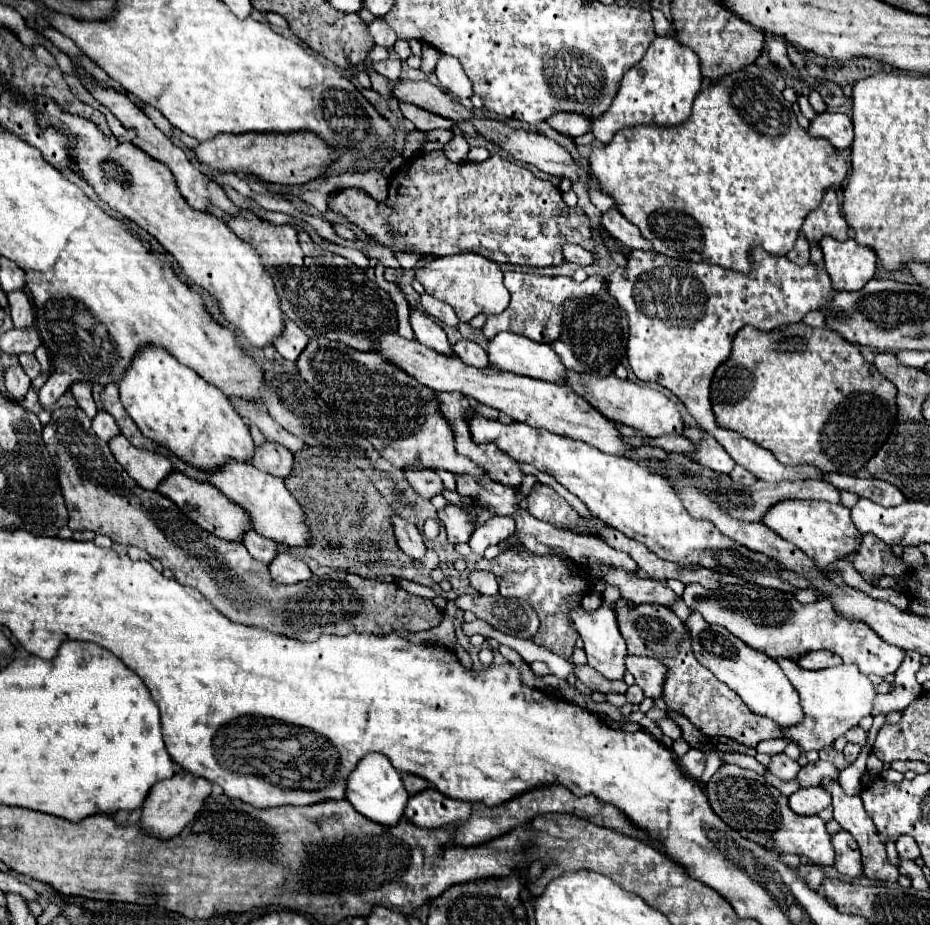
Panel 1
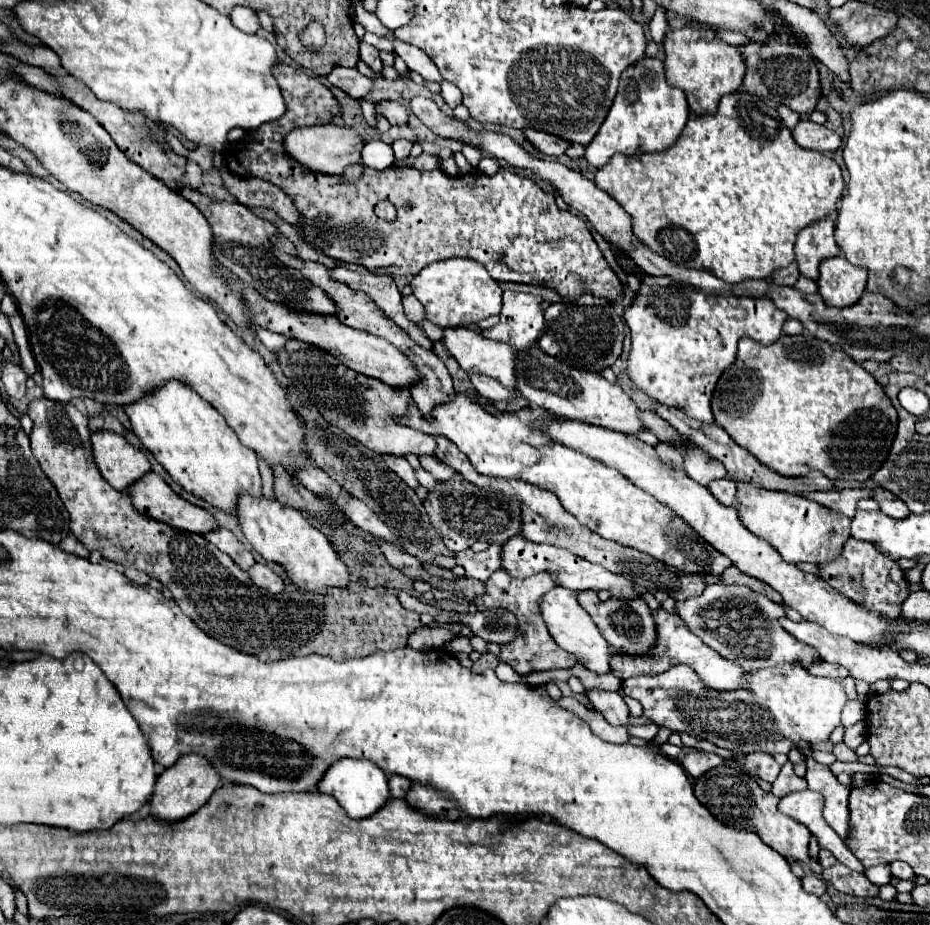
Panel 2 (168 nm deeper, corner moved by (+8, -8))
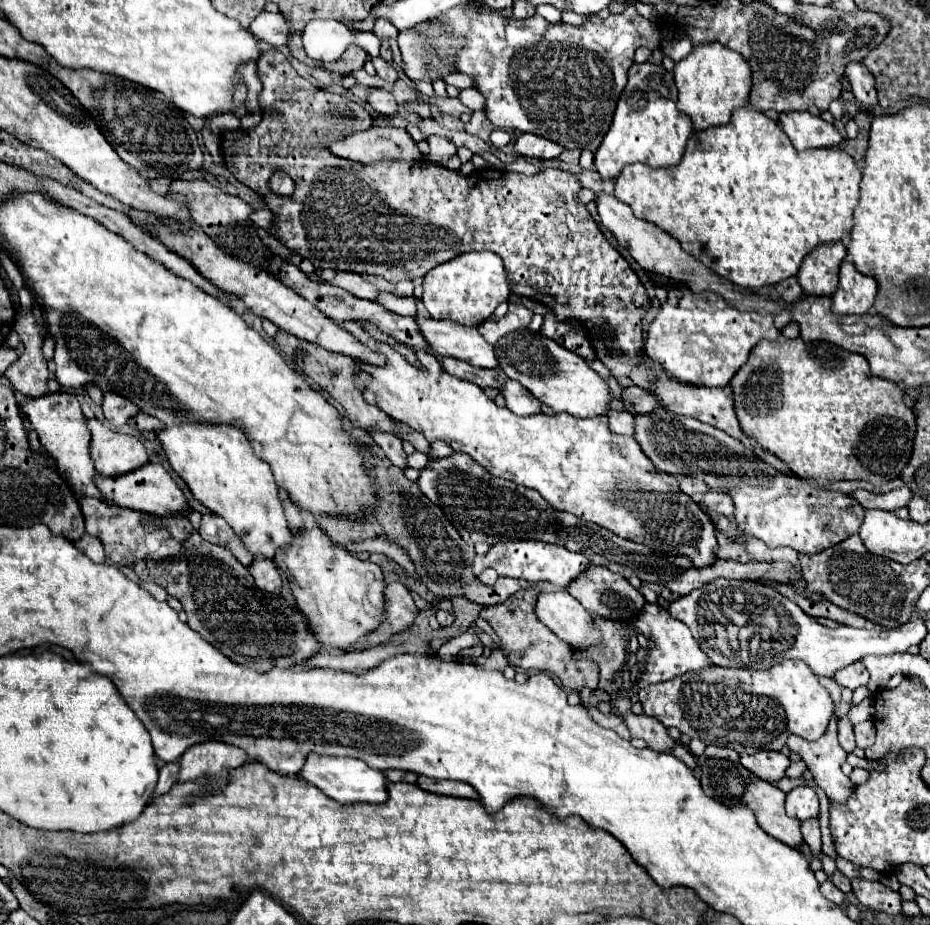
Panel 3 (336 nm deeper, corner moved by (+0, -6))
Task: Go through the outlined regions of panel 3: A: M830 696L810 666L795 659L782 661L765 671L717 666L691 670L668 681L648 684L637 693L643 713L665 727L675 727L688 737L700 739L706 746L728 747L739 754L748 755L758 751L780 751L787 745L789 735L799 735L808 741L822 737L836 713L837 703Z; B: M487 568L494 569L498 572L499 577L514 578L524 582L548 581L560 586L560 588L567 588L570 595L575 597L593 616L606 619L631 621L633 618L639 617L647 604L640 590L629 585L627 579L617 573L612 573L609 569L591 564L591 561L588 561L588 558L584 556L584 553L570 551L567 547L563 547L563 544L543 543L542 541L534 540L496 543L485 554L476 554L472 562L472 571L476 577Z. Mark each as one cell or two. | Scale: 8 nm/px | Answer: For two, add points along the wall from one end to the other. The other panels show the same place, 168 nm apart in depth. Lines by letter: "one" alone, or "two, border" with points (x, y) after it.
A: one
B: two, border (591, 564), (579, 575), (566, 587)

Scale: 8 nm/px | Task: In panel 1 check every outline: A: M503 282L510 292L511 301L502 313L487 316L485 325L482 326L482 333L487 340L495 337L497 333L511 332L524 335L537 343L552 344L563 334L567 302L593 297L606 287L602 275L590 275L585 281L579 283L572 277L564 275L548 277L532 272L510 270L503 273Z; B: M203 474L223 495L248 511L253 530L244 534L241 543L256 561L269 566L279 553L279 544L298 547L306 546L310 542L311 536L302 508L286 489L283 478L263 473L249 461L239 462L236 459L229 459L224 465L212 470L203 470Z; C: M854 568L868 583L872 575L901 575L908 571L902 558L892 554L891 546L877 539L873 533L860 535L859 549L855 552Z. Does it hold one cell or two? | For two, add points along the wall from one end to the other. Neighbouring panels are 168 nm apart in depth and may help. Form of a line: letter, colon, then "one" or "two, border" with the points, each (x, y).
A: one
B: two, border (253, 530), (266, 536), (279, 543)
C: one

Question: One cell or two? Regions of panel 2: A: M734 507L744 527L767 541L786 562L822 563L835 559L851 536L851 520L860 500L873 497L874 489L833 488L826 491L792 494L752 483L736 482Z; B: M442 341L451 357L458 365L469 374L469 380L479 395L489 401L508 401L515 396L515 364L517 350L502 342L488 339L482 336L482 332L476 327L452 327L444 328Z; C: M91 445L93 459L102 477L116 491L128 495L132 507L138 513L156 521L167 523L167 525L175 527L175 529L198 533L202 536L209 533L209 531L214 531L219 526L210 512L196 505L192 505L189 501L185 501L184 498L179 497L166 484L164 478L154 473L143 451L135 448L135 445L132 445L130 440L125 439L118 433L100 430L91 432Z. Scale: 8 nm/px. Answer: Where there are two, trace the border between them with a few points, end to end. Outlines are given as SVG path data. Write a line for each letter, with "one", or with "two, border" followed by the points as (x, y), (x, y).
A: two, border (802, 495), (839, 511), (851, 519)
B: two, border (469, 375), (484, 374), (496, 378), (505, 386), (514, 387)
C: two, border (151, 470), (142, 474), (122, 491)

